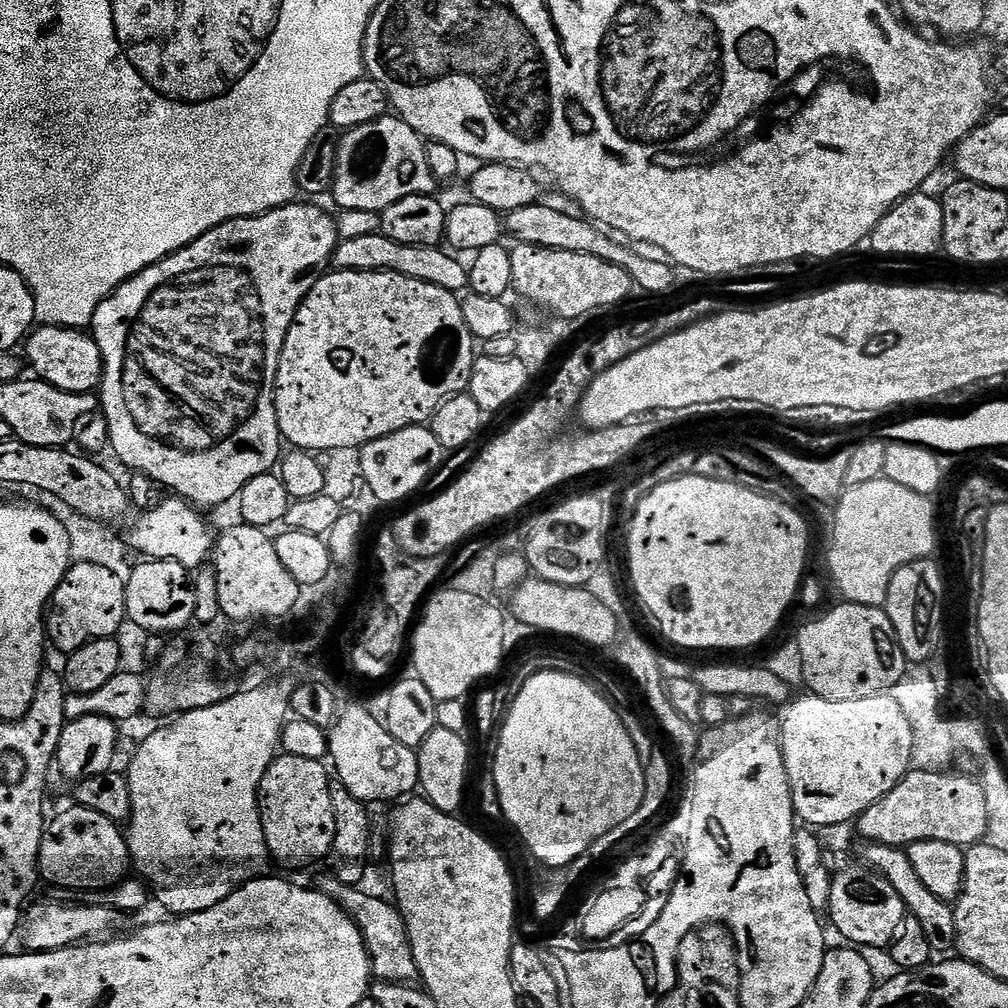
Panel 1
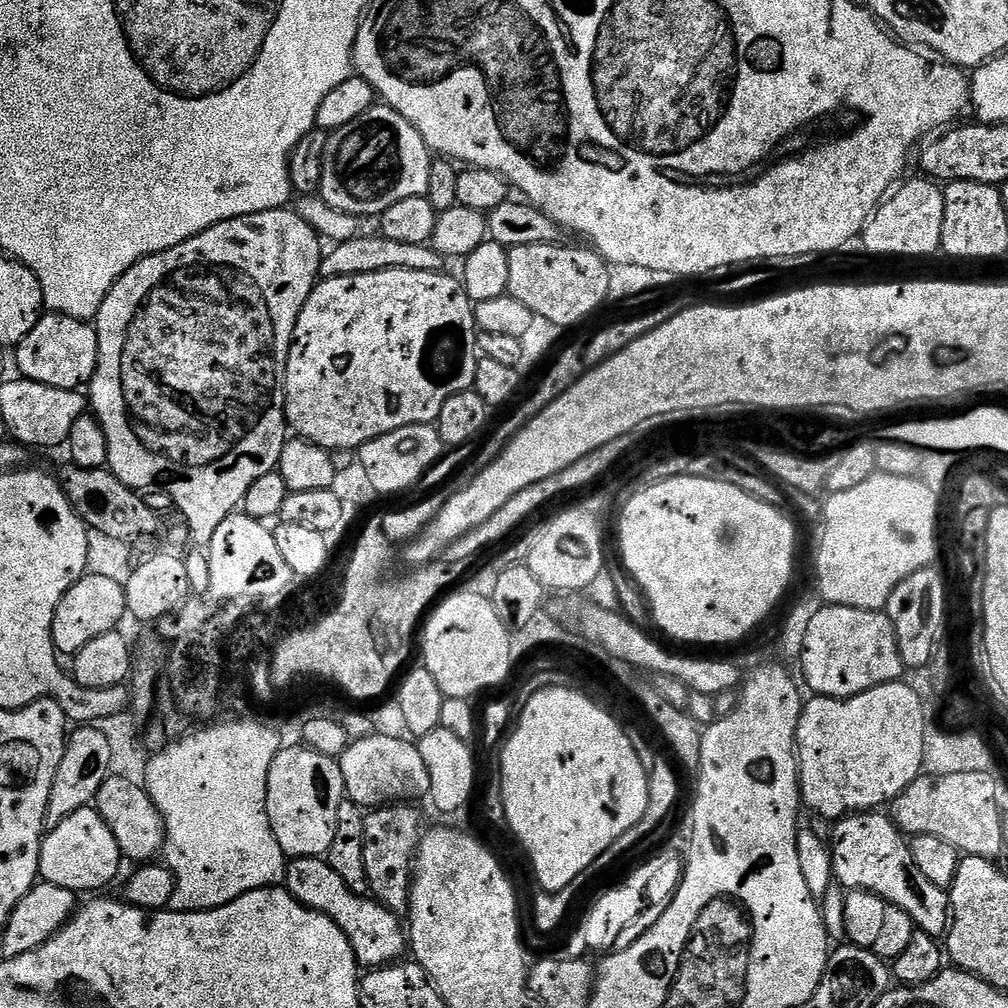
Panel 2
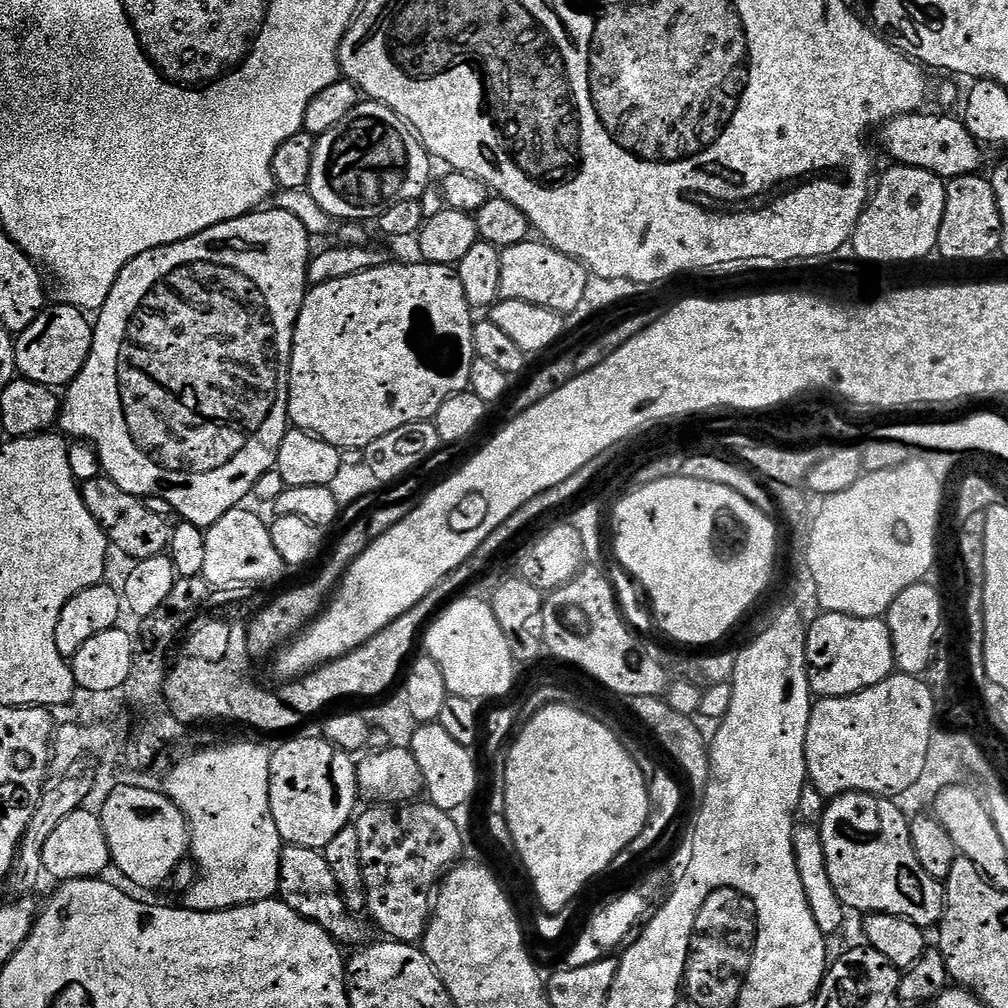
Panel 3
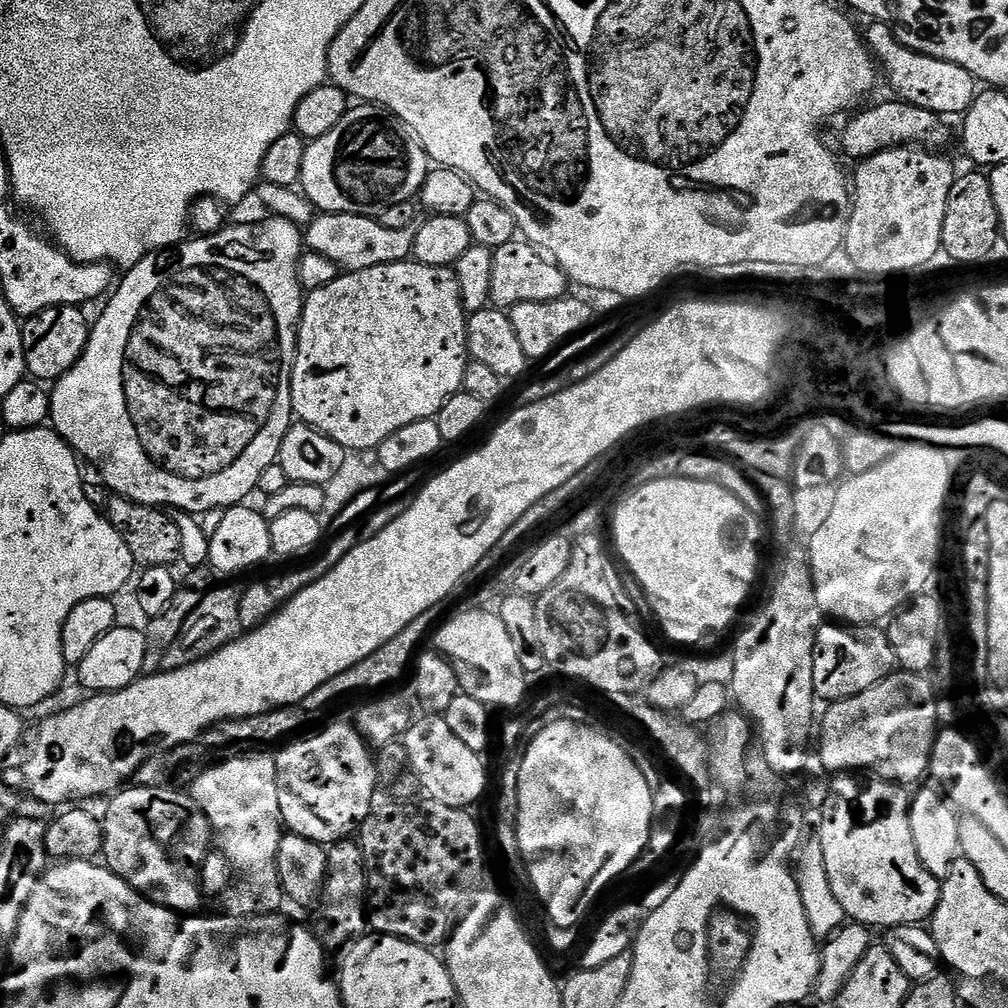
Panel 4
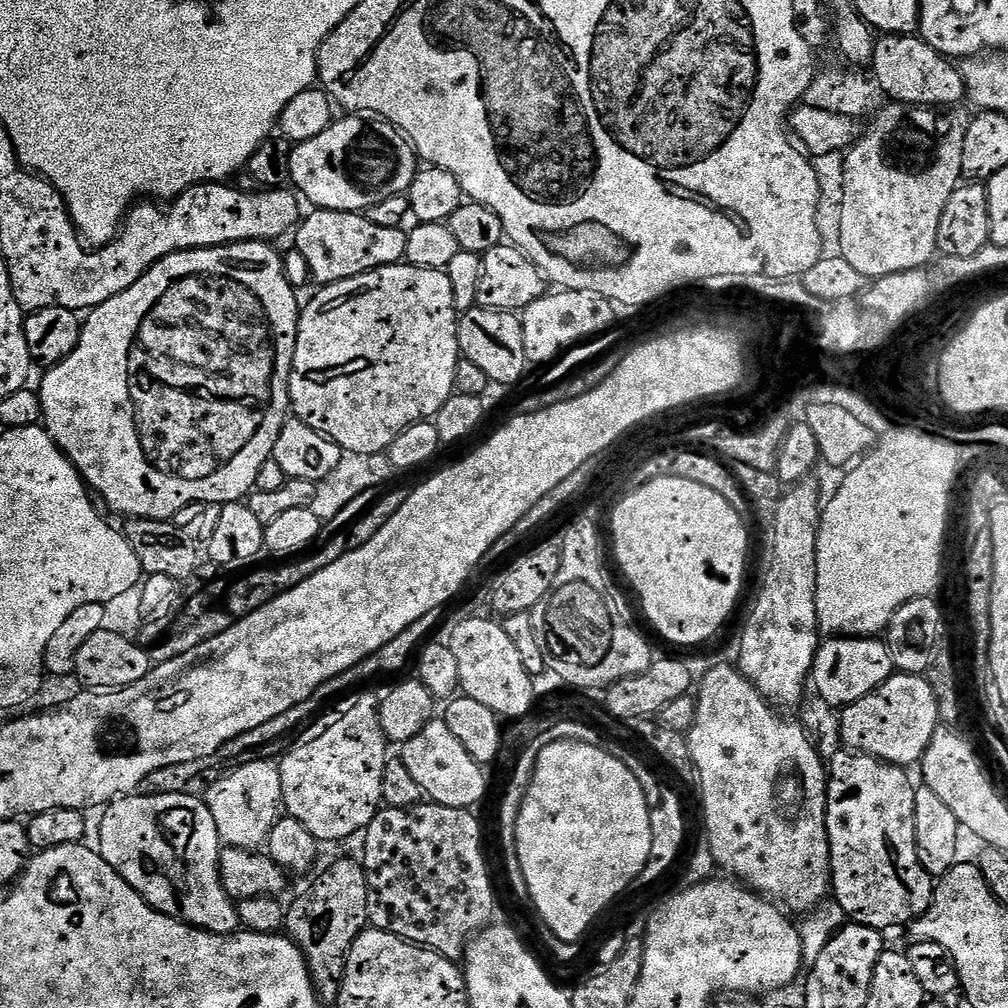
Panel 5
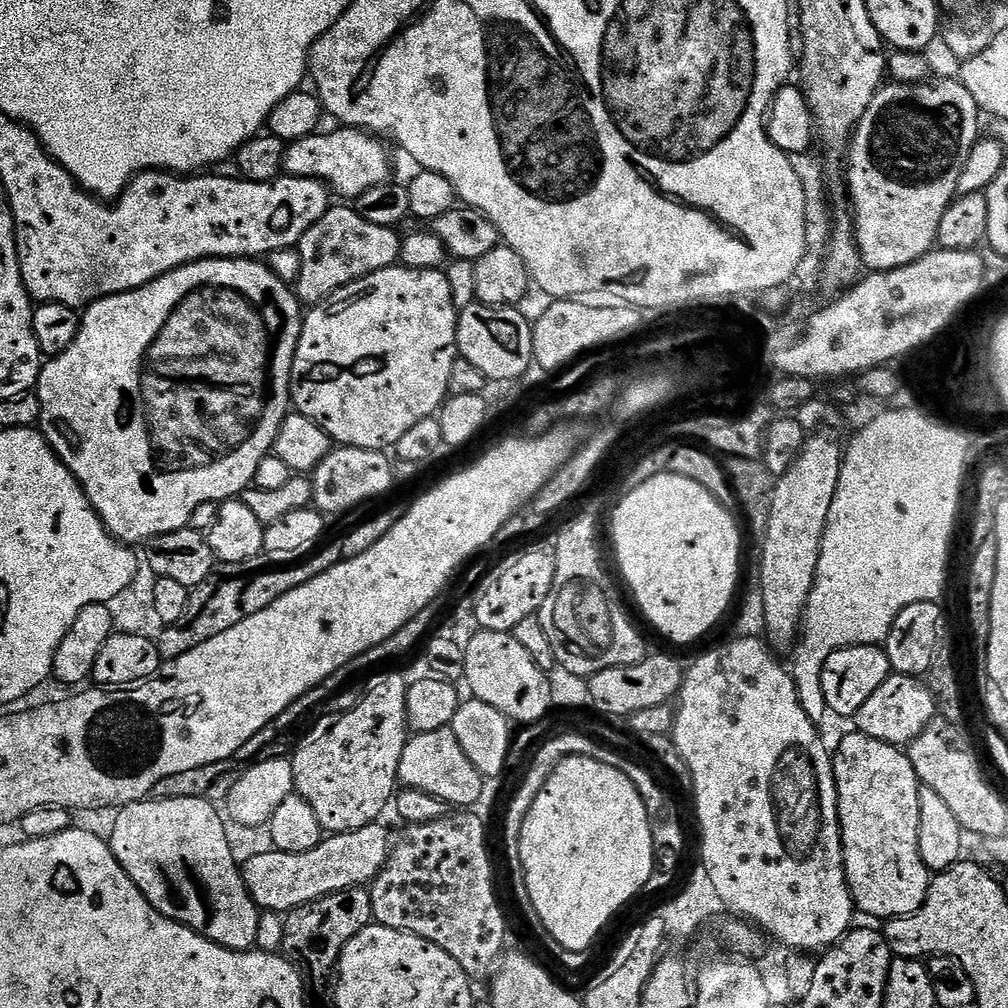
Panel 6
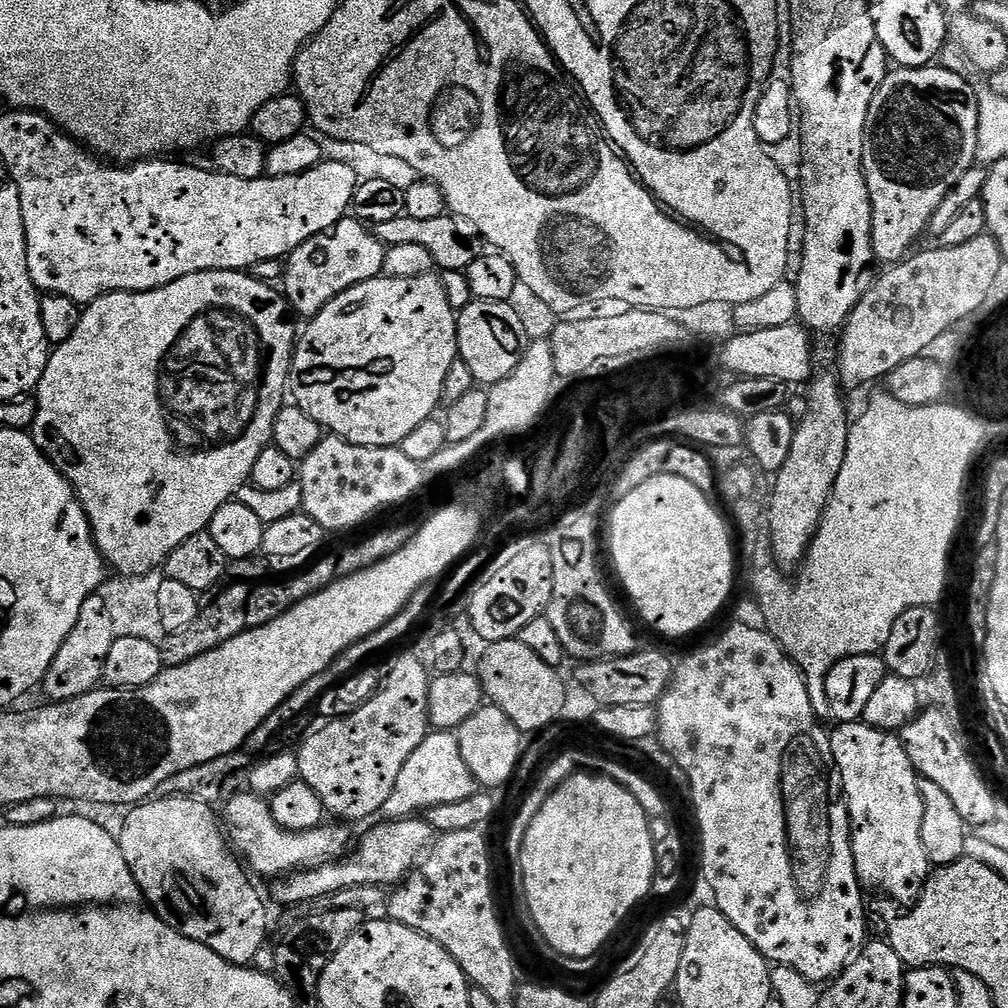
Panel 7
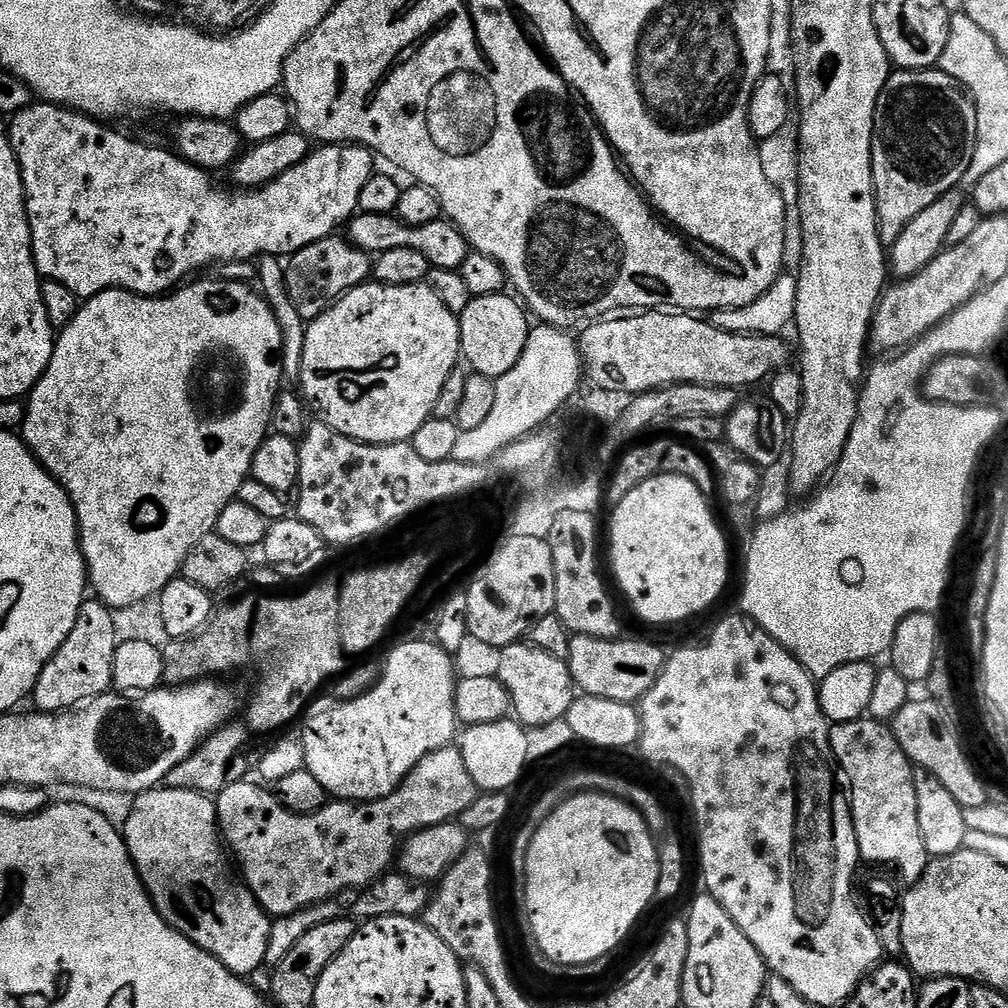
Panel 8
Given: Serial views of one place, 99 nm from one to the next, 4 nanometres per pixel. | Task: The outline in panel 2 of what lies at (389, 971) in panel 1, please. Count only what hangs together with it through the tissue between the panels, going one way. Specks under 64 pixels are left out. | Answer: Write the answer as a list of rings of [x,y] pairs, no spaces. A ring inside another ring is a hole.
[[[319,856],[295,857],[288,865],[286,887],[296,901],[310,910],[326,914],[326,918],[334,921],[338,930],[346,934],[361,969],[386,968],[405,959],[410,948],[405,921],[386,910],[386,906],[382,906],[371,895],[350,890],[350,886],[346,886],[346,882],[334,874],[327,859]]]

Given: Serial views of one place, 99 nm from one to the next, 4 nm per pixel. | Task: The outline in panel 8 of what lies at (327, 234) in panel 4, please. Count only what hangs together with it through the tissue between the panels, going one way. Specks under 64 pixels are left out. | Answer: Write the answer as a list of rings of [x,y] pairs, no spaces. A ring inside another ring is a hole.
[[[331,236],[320,239],[308,247],[304,247],[293,255],[287,263],[285,276],[287,278],[287,292],[295,310],[304,321],[316,320],[331,303],[338,300],[345,292],[357,285],[365,283],[372,272],[371,257],[359,251],[347,239]]]

